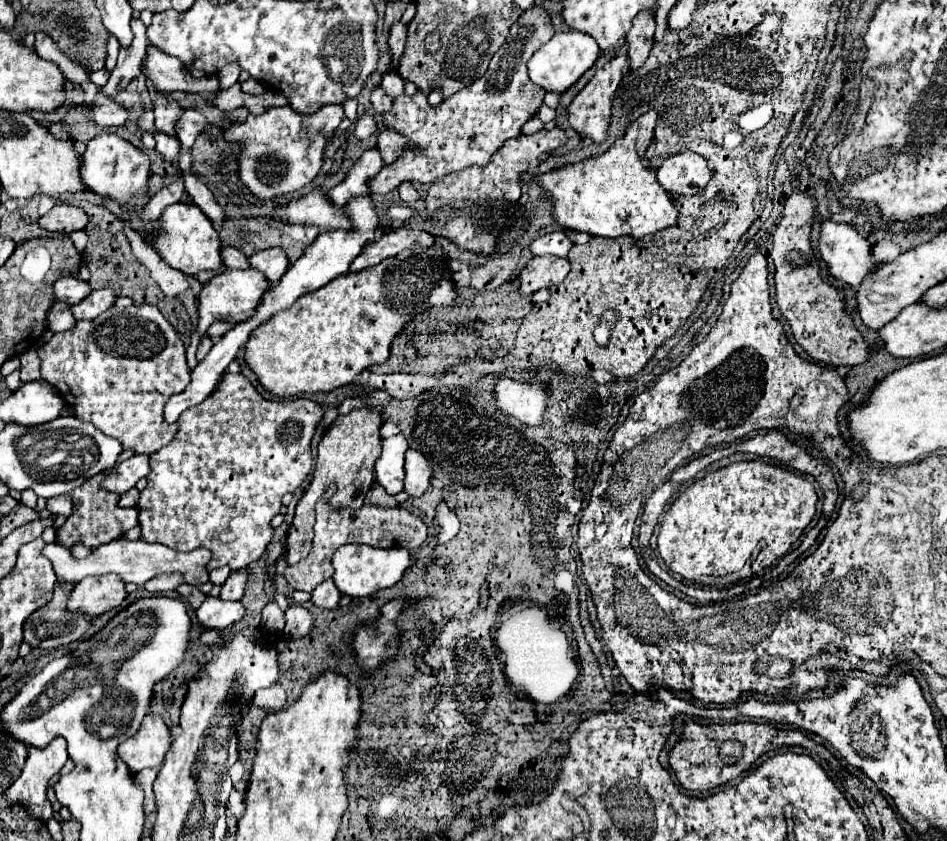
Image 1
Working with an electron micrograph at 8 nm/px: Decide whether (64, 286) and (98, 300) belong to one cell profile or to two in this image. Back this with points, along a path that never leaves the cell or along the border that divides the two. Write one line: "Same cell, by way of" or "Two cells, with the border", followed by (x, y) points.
Two cells, with the border (69, 306), (77, 304), (79, 301), (84, 300), (85, 297), (89, 296), (89, 293), (92, 290)

